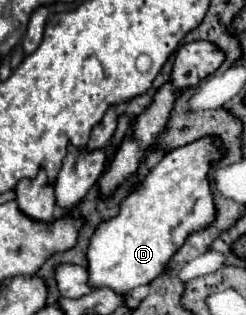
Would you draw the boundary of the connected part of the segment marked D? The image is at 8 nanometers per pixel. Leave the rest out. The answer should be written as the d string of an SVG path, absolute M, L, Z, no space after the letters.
M198 140L198 144L186 144L164 154L148 176L120 202L120 212L100 222L92 234L86 250L90 288L110 288L124 296L162 274L166 260L178 252L182 240L214 220L208 168L218 156L222 156L222 144L214 144L214 140Z

